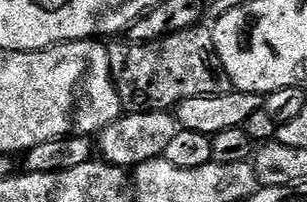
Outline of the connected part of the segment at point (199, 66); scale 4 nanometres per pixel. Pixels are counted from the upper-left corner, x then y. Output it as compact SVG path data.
M199 24L155 42L109 47L110 75L125 113L169 111L184 100L192 100L192 96L220 96L230 91L230 77L224 72L224 64L220 64L214 35L204 27Z

